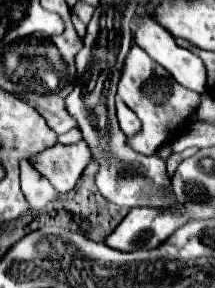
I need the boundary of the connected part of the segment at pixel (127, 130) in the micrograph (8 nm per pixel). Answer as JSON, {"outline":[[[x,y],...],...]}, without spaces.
{"outline":[[[123,101],[117,103],[117,119],[119,119],[121,131],[123,131],[127,137],[135,135],[137,129],[141,129],[141,121],[137,119],[137,115],[133,113]]]}

